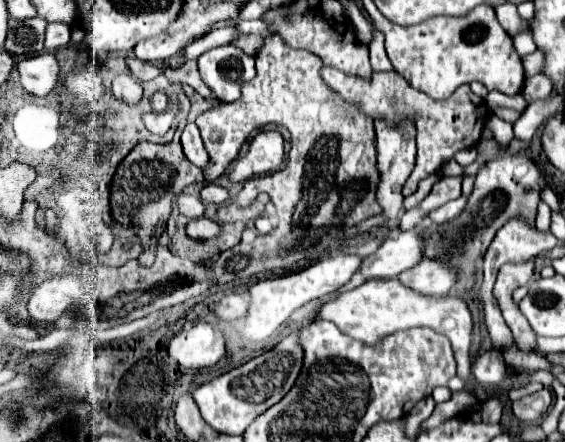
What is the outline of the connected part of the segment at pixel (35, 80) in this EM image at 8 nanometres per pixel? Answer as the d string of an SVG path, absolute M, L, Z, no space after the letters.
M50 52L24 58L16 68L20 72L22 88L34 96L50 94L58 82L58 62Z

